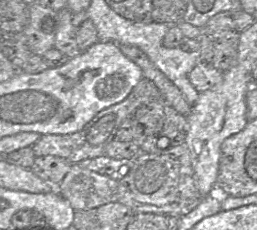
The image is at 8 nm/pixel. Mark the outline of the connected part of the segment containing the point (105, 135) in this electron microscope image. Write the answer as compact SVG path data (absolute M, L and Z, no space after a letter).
M142 78L132 89L130 94L120 103L112 105L102 111L88 122L83 129L71 134L46 134L32 146L35 157L52 155L64 158L74 163L85 159L93 159L104 155L107 145L115 140L115 135L121 123L128 117L133 117L135 111L142 105L150 102L165 101L157 86L147 78Z

